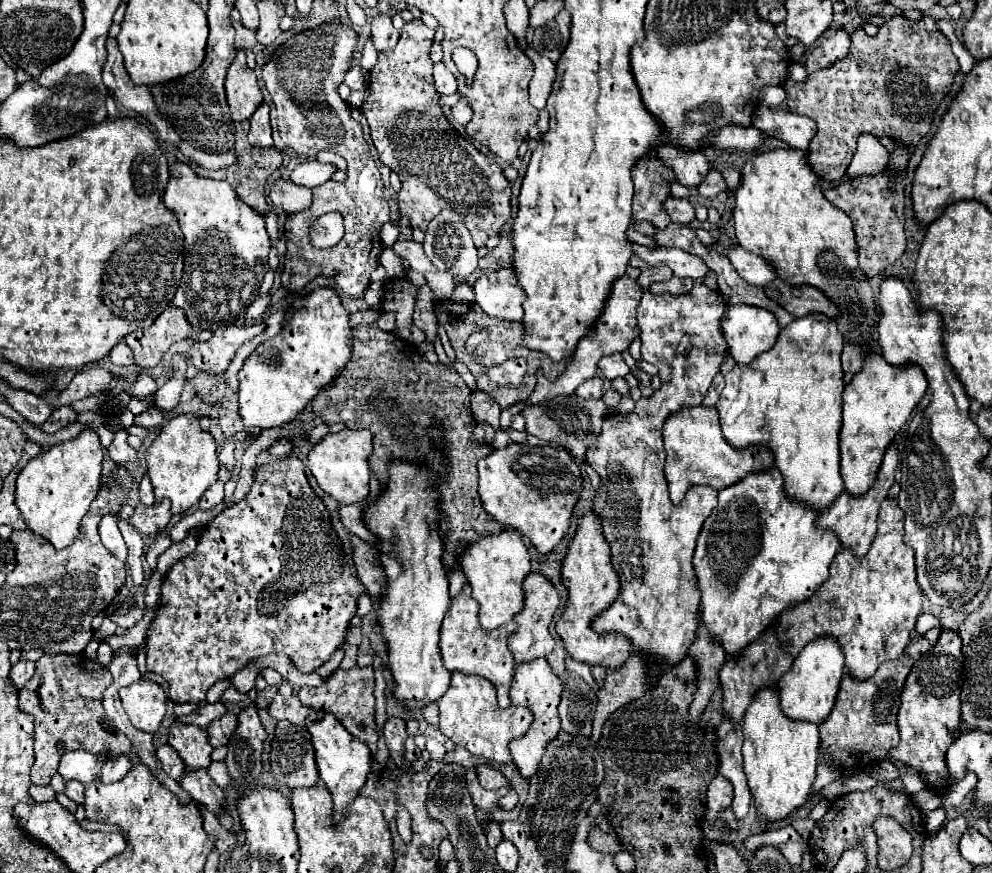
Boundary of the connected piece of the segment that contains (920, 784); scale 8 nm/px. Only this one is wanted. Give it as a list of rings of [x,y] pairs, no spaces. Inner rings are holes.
[[[914,772],[902,776],[902,784],[904,784],[904,790],[906,790],[910,796],[914,796],[914,794],[918,794],[922,788],[926,788],[924,780],[922,780],[918,774],[914,774]]]

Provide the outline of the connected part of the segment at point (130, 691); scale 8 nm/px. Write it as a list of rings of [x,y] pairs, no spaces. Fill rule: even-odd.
[[[138,680],[120,690],[122,708],[134,728],[154,734],[166,714],[168,696],[164,688],[152,680]]]

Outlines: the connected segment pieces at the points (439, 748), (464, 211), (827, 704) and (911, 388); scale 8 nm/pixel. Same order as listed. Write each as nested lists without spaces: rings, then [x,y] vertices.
[[[428,738],[428,742],[426,742],[426,750],[430,752],[430,758],[432,758],[432,760],[442,760],[444,754],[446,754],[444,744],[440,744],[440,742],[434,740],[434,738]]]
[[[412,20],[404,24],[398,44],[388,52],[380,52],[378,64],[370,70],[370,86],[368,86],[370,96],[366,98],[362,108],[370,124],[372,142],[378,150],[380,162],[400,176],[402,188],[398,192],[398,206],[400,214],[410,220],[410,228],[426,230],[426,224],[430,224],[430,220],[438,216],[442,208],[454,208],[462,216],[466,228],[472,232],[476,248],[482,248],[486,246],[486,240],[490,236],[500,234],[500,228],[510,218],[510,198],[512,198],[510,182],[504,178],[500,164],[478,152],[470,142],[466,142],[448,124],[442,108],[438,106],[440,96],[434,90],[432,62],[428,56],[432,40],[434,40],[434,30],[430,30],[422,20]]]
[[[832,636],[814,638],[796,656],[792,668],[782,674],[782,680],[778,680],[780,704],[784,714],[794,720],[810,720],[816,724],[826,720],[826,716],[834,706],[842,674],[844,674],[844,652],[838,640],[834,640]]]
[[[870,352],[864,358],[862,370],[844,388],[842,404],[842,430],[840,430],[840,452],[842,452],[842,480],[848,492],[862,494],[876,480],[876,472],[882,464],[888,444],[894,440],[898,430],[904,426],[914,406],[926,392],[926,378],[918,366],[892,366],[878,352]]]

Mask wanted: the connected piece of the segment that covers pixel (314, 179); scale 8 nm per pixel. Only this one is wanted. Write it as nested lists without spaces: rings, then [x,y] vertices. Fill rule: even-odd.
[[[310,160],[310,162],[298,164],[292,170],[290,180],[300,186],[306,186],[306,188],[316,188],[318,184],[328,182],[332,178],[334,170],[336,170],[334,164],[320,164],[318,160]]]

